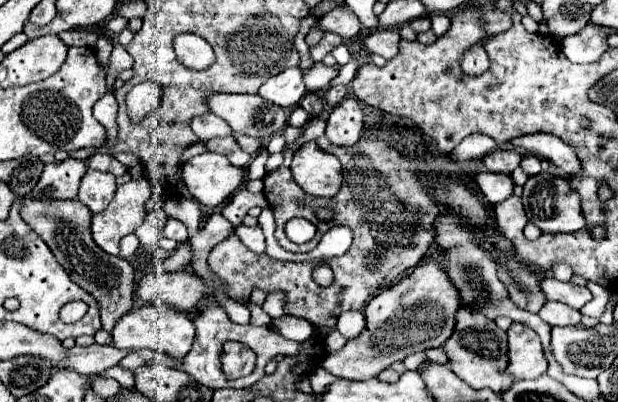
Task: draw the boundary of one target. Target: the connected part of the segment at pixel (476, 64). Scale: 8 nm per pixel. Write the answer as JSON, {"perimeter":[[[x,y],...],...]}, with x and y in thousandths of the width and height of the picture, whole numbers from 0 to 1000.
{"perimeter":[[[780,107],[773,112],[764,112],[748,152],[744,152],[744,167],[754,187],[780,187],[783,177],[790,177],[790,137],[786,137],[786,122]]]}

